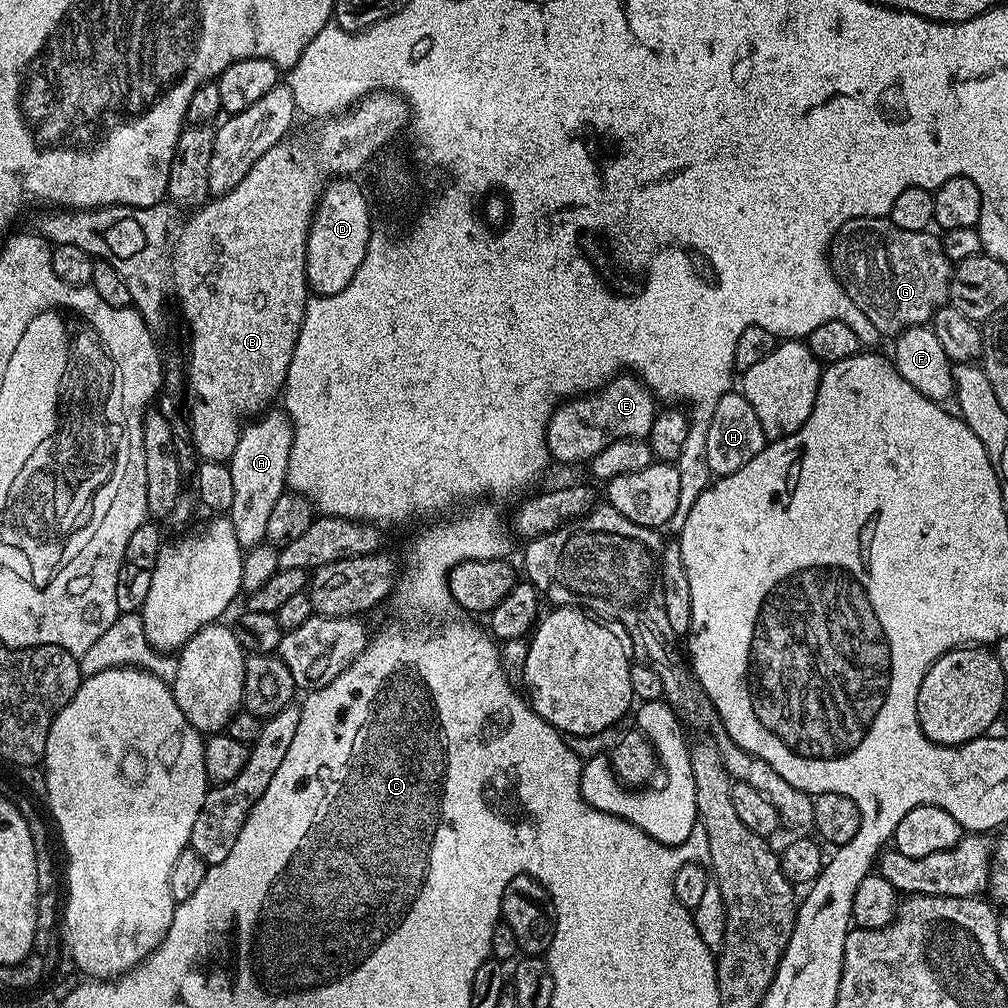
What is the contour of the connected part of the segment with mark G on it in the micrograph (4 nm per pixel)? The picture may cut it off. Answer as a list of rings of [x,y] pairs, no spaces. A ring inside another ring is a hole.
[[[859,216],[836,231],[830,245],[832,272],[854,302],[857,313],[872,321],[881,334],[899,334],[906,328],[927,325],[933,314],[945,307],[954,264],[946,258],[941,237],[932,235],[931,231],[898,230],[891,219],[882,216]]]

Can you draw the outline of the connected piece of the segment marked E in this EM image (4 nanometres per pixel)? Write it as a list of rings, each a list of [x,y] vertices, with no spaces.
[[[617,374],[605,383],[604,387],[583,396],[569,398],[557,408],[548,423],[548,455],[553,461],[561,460],[561,465],[572,466],[579,460],[590,462],[598,450],[606,450],[610,442],[619,440],[647,440],[650,426],[654,426],[654,418],[658,411],[657,397],[645,386],[635,374]]]

